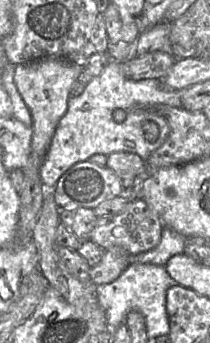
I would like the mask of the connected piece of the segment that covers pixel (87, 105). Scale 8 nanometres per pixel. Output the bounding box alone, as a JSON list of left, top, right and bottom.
[40,60,179,193]

